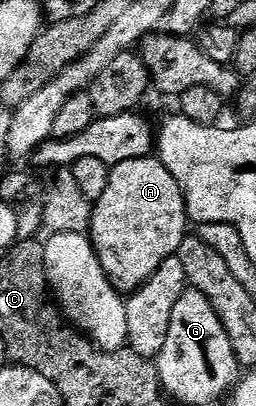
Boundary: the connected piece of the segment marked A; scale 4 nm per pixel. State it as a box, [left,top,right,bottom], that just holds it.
[88,156,190,296]

